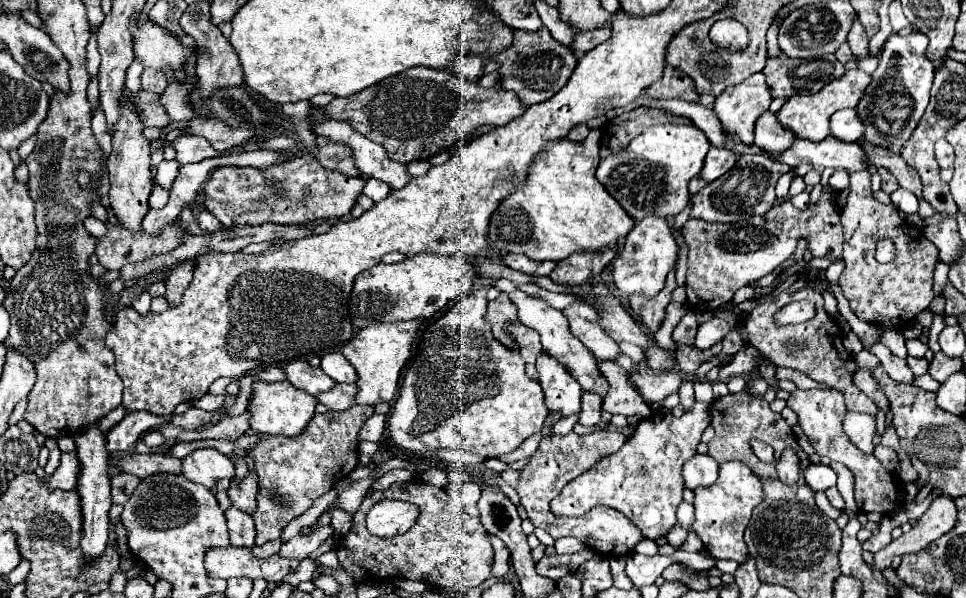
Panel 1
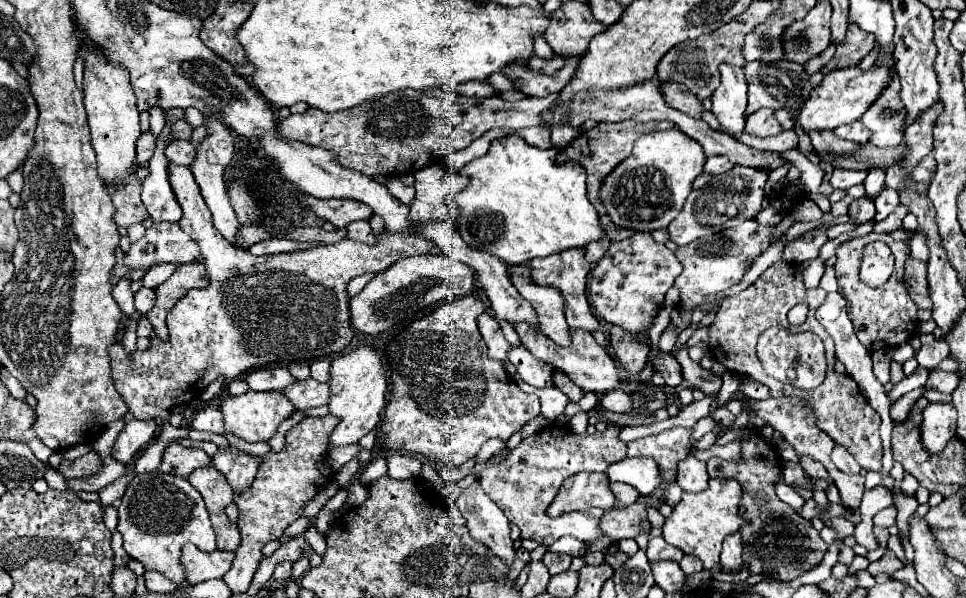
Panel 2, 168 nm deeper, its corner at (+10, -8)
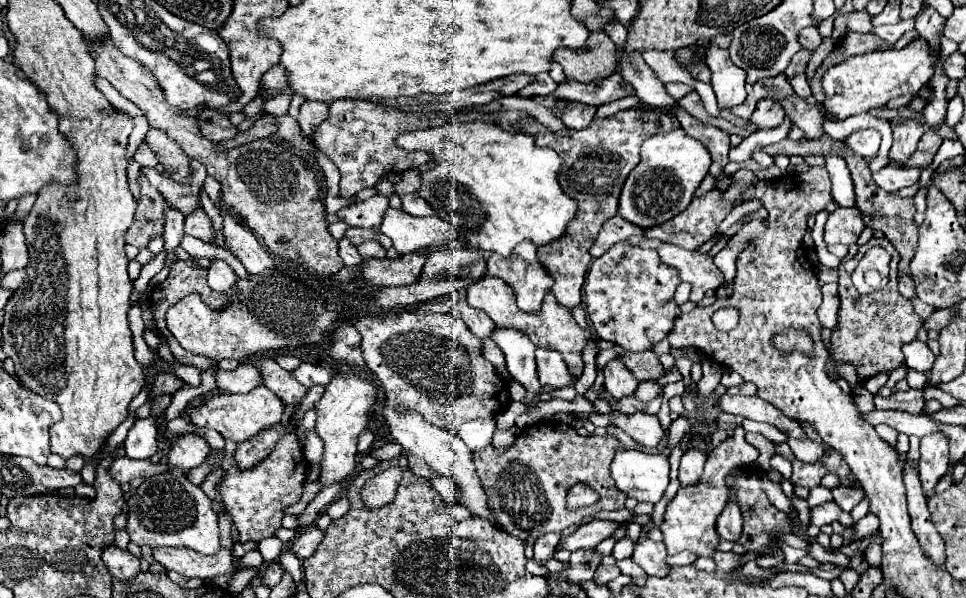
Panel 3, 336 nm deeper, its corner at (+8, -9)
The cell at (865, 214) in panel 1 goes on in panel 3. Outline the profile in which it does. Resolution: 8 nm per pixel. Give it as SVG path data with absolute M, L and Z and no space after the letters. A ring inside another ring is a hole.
M860 247L856 259L848 261L848 263L842 263L840 265L840 281L838 281L838 297L840 297L840 327L832 333L832 359L828 361L828 373L834 375L836 379L836 373L832 371L832 361L850 361L850 363L860 363L860 381L866 381L868 377L880 373L880 371L886 371L890 373L892 369L900 367L904 363L904 353L902 353L902 347L912 343L916 339L916 333L918 329L922 327L922 319L914 313L914 307L912 307L912 301L904 299L900 293L898 293L898 275L896 275L896 281L890 283L890 291L876 291L876 295L862 295L854 289L852 281L850 281L850 273L854 271L858 259L862 257L862 253L866 251L868 247Z

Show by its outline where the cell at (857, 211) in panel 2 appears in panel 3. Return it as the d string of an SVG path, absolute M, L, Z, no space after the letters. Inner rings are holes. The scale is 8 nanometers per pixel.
M840 207L834 213L830 213L824 225L824 243L826 245L856 243L862 229L864 229L864 221L858 207Z

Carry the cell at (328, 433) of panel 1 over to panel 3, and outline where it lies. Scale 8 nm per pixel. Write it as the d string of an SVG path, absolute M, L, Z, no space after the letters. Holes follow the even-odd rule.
M286 433L272 453L248 471L228 471L222 485L218 487L220 499L226 505L228 515L232 517L236 529L240 531L240 543L262 541L266 537L274 537L274 533L282 527L282 515L286 507L292 507L300 501L306 479L306 459L304 449L296 433Z

